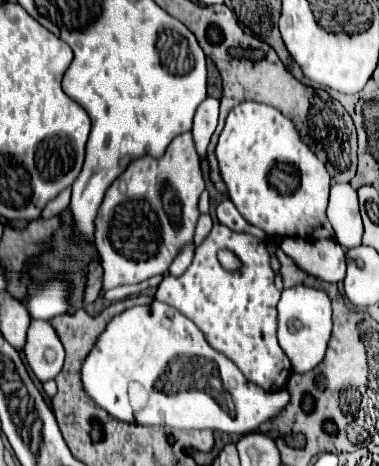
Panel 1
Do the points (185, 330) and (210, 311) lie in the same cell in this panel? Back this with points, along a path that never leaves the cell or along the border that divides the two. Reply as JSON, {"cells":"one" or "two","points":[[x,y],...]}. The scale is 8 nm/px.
{"cells":"two","points":[[155,299],[180,310],[189,320],[195,323],[195,326],[203,333],[205,340],[211,345],[211,348],[226,356],[233,363]]}

